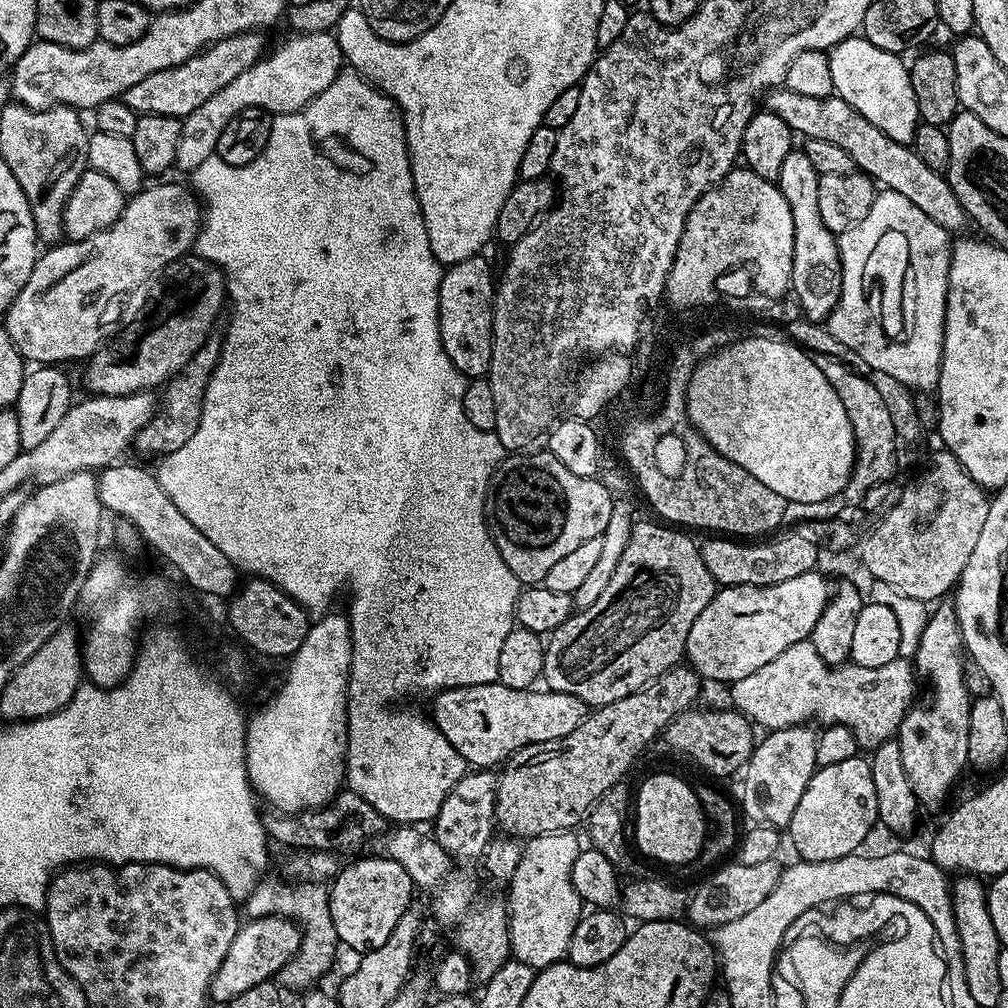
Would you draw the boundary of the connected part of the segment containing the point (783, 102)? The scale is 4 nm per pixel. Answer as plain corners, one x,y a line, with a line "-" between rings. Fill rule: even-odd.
781,86
771,89
763,97
762,104
767,111
778,114
778,118
782,118
782,122
786,122
786,126
790,126
797,137
832,142
842,147
853,165
865,176
889,192
910,198
910,202
914,202
914,206
918,206
926,218
934,218
934,222
938,222
938,226
945,228
949,234
956,234
963,224
969,223
968,215
949,186
945,173
930,170
930,166
918,158
912,147
894,142
894,138
878,130
874,122
862,118
862,114
840,96
833,94
826,98
810,98
807,94
796,94
787,86

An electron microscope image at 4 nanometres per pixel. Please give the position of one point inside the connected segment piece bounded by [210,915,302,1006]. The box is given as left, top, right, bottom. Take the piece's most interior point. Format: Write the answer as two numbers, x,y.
263,946

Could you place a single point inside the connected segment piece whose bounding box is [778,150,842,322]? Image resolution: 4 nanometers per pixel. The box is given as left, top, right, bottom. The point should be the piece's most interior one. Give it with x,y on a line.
817,276

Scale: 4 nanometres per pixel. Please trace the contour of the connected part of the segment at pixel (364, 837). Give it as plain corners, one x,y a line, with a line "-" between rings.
342,790
329,804
323,808
311,808
305,812
277,812
269,811
263,817
264,829
269,837
286,847
296,847
296,850
306,852
352,852
355,848
363,846
367,840
383,837
386,832
386,821
366,798
362,798
357,792

